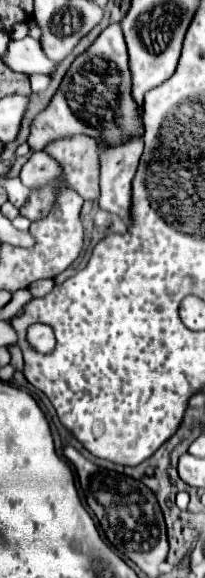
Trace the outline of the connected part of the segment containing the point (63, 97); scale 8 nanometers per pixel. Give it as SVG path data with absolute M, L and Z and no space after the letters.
M110 25L84 55L74 59L52 103L34 119L28 145L44 147L78 133L94 137L98 147L122 145L144 135L140 105L132 97L132 73L120 25Z

